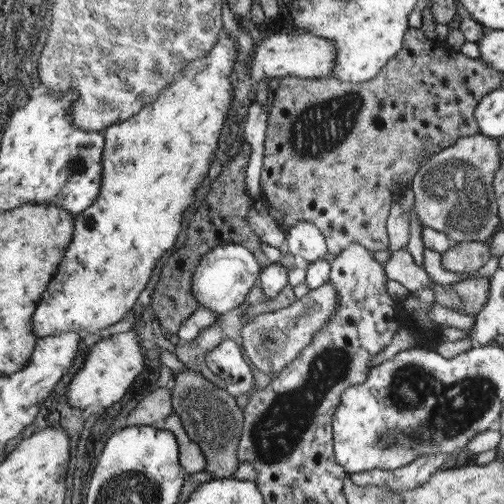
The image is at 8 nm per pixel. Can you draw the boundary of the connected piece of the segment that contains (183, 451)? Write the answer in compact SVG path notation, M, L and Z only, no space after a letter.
M173 414L173 416L167 416L159 426L161 426L163 430L171 430L171 432L175 434L177 444L179 444L179 464L185 468L185 472L191 472L191 474L203 472L205 466L207 466L207 460L205 460L205 456L201 454L199 444L195 444L195 442L187 436L187 432L185 432L179 416L175 416L175 414Z

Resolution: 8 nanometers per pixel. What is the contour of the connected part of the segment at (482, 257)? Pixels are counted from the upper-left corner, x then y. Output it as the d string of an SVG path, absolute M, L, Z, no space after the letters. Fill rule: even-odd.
M453 242L451 248L443 254L443 266L455 276L467 276L477 272L491 258L489 242Z

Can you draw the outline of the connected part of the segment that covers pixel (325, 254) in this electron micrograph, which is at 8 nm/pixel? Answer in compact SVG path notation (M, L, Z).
M299 222L295 228L285 230L283 244L283 248L293 254L293 258L301 256L307 264L331 258L325 236L311 222Z

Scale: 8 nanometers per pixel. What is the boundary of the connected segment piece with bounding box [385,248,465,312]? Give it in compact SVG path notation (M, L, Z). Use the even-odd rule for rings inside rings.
M401 248L399 252L393 252L393 256L385 262L385 272L389 280L399 282L409 292L419 292L419 290L433 292L433 302L443 308L461 312L461 308L465 306L465 302L459 298L459 294L453 290L451 284L441 284L433 280L423 266L415 264L413 256L405 248Z

